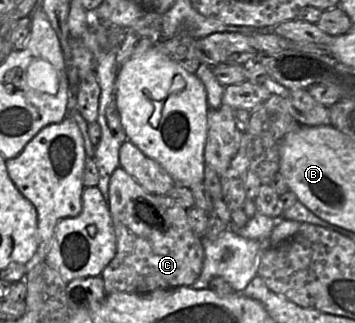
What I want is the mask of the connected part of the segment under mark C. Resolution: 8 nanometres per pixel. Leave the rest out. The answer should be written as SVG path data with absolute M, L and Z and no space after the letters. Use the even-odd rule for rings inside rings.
M121 166L110 178L108 205L117 251L101 274L106 294L150 293L193 285L202 272L204 249L190 227L186 208L169 195L147 192Z

